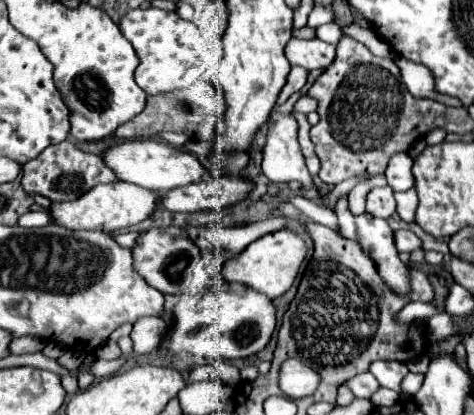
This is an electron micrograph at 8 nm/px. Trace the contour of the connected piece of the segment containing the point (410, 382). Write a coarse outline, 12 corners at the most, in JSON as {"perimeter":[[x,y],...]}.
{"perimeter":[[409,373],[401,383],[405,395],[421,389],[423,375]]}

